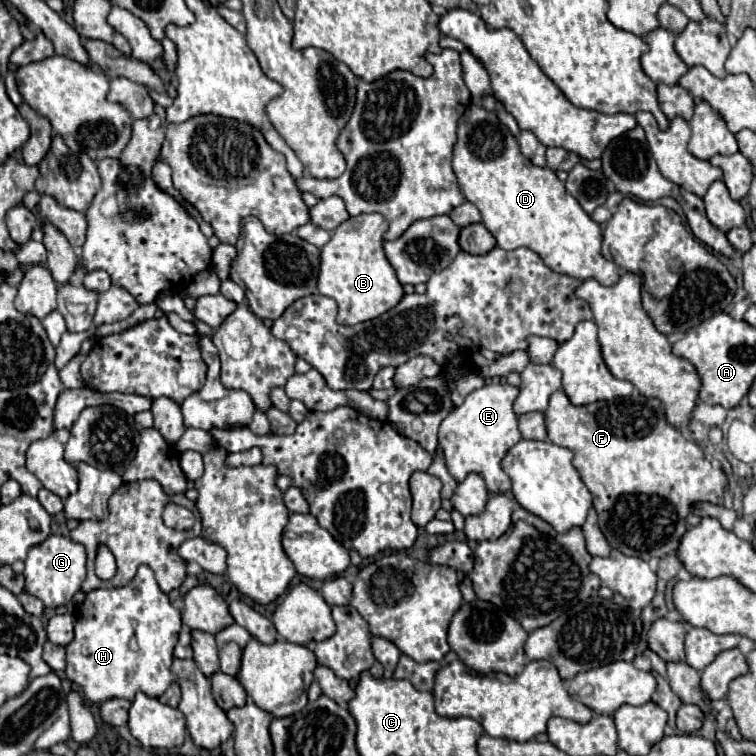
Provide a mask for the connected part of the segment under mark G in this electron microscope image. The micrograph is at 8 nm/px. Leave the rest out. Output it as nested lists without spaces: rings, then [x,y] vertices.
[[[50,535],[44,543],[30,547],[26,557],[24,577],[26,577],[26,591],[38,597],[46,607],[56,609],[60,605],[68,605],[86,579],[84,547],[80,543],[72,543],[72,539],[64,535]]]

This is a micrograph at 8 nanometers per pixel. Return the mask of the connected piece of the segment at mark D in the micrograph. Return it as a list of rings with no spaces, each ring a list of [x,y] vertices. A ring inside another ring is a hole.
[[[470,105],[458,121],[458,143],[454,145],[452,169],[458,177],[458,185],[462,195],[474,203],[482,213],[484,227],[496,237],[498,247],[502,249],[518,249],[528,247],[536,251],[542,261],[554,269],[556,273],[564,273],[576,279],[596,279],[602,285],[618,283],[620,269],[616,263],[602,257],[602,227],[580,207],[580,203],[568,195],[564,183],[556,177],[550,167],[536,167],[530,159],[520,155],[520,145],[516,137],[510,133],[506,125],[502,125],[496,113],[486,111],[480,105]]]

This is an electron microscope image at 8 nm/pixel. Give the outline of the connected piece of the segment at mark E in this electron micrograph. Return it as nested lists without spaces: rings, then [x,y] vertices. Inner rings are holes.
[[[502,381],[488,383],[472,391],[466,401],[460,407],[454,407],[442,421],[438,447],[444,451],[448,471],[456,481],[464,481],[468,473],[478,473],[484,477],[490,493],[506,493],[512,489],[512,481],[502,469],[502,459],[522,439],[518,431],[518,415],[512,409],[518,391],[518,387]]]

